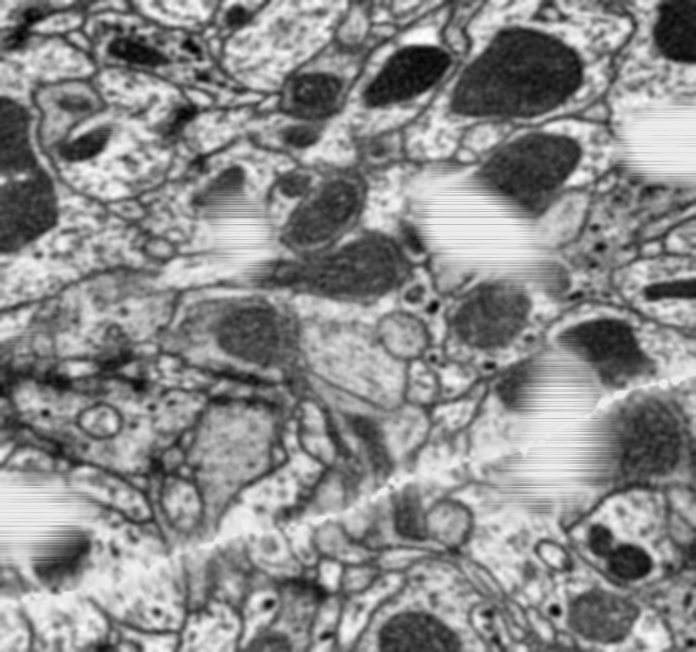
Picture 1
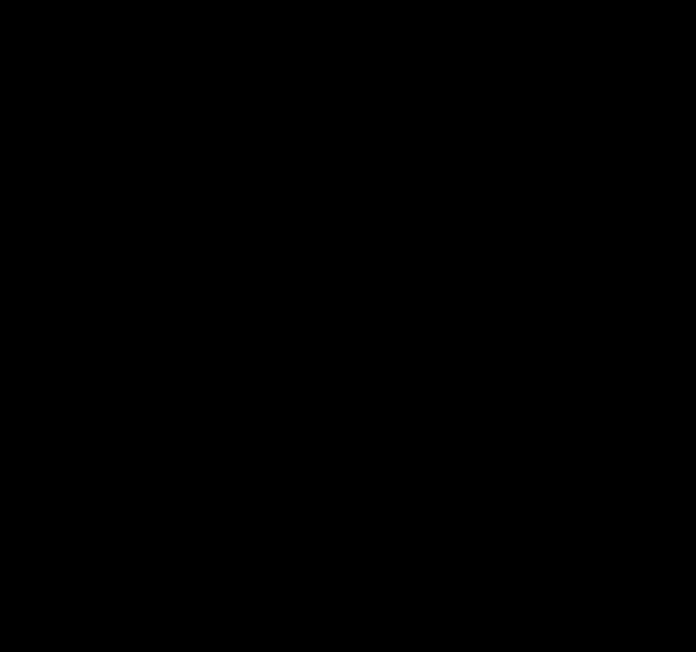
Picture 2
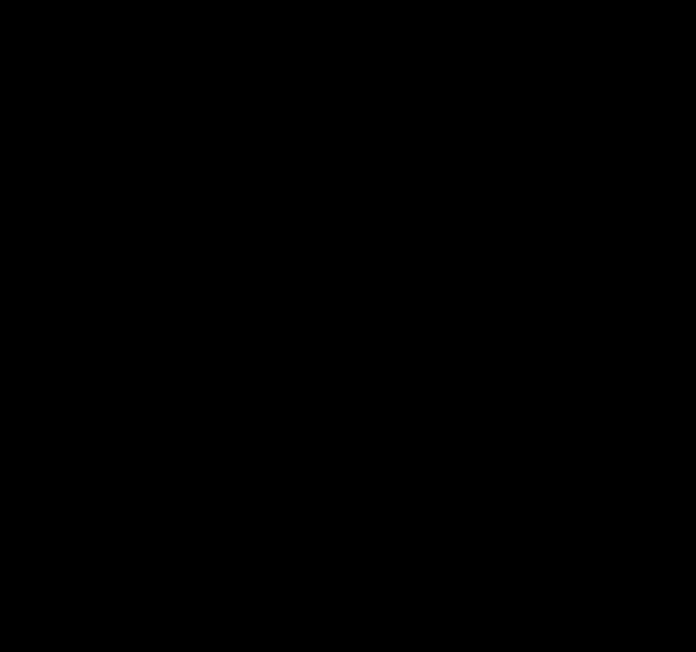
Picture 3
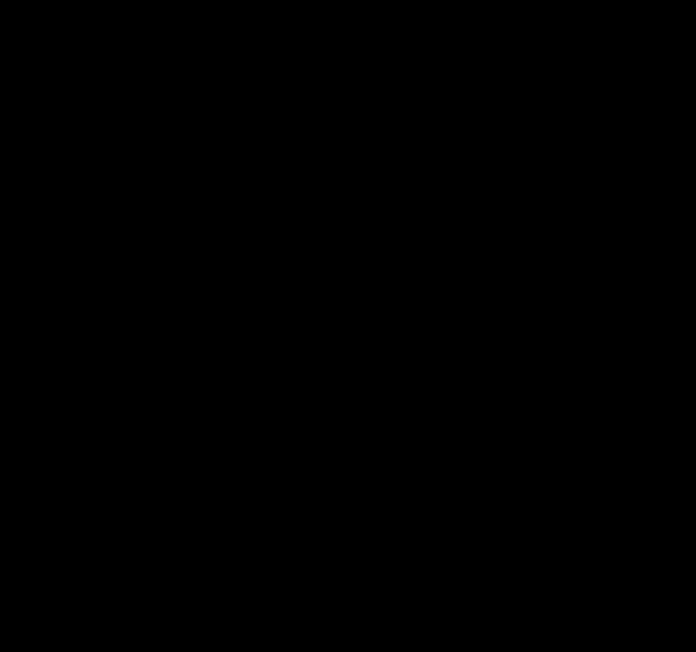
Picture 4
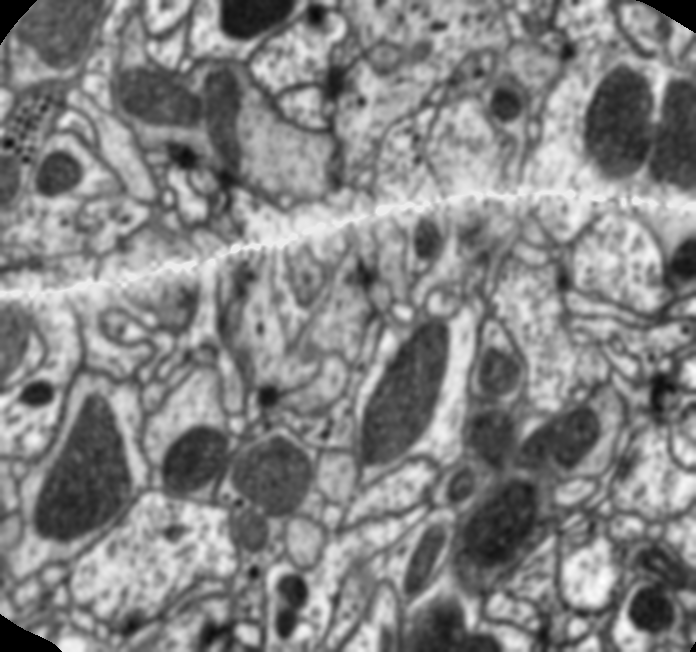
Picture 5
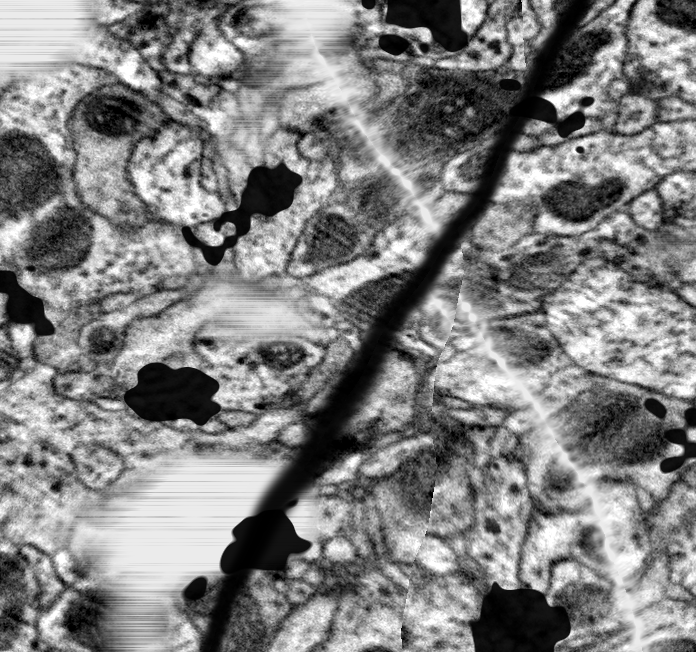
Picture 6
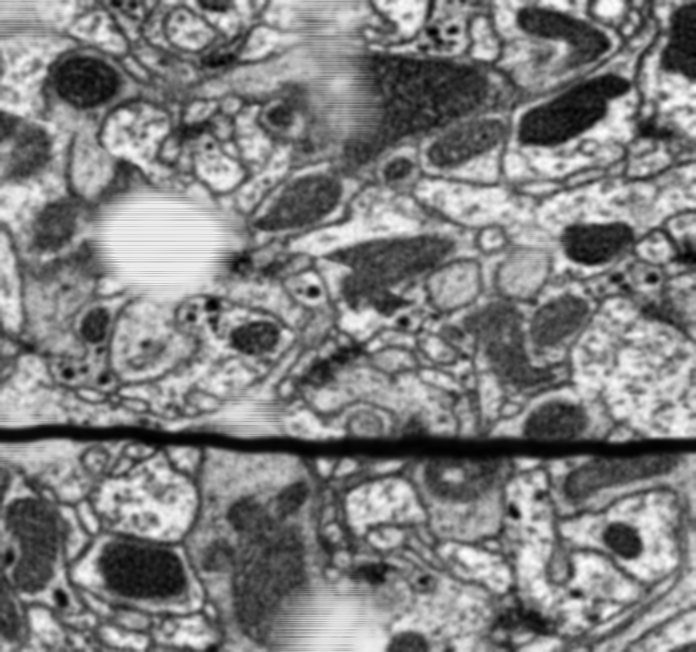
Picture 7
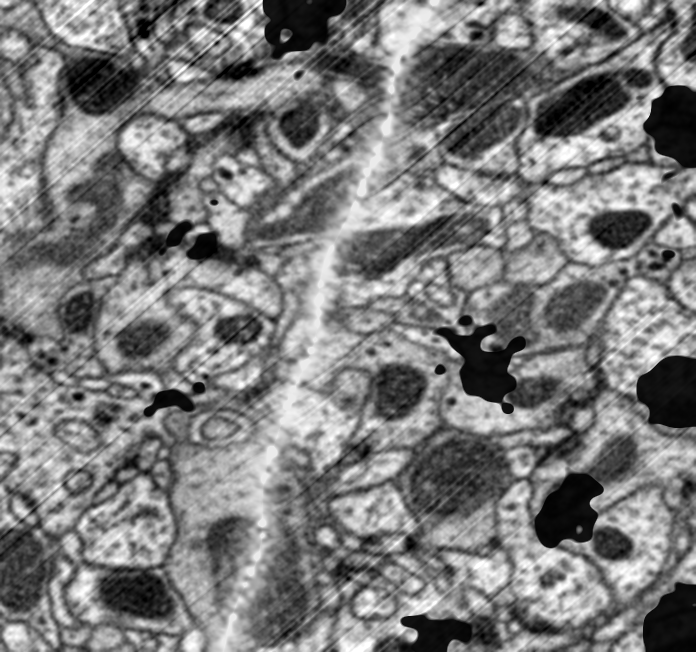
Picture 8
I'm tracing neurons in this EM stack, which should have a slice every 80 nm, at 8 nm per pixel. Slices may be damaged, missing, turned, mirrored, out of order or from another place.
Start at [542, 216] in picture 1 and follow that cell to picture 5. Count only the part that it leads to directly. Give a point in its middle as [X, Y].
[305, 538]

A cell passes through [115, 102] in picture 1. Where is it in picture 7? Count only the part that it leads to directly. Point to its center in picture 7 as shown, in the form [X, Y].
[130, 138]

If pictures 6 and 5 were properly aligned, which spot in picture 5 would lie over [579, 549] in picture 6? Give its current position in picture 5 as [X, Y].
[38, 377]

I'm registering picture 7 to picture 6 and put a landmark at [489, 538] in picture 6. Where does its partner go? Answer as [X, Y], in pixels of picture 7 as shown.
[513, 539]

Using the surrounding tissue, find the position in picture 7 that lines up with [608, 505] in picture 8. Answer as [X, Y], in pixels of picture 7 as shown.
[621, 501]

